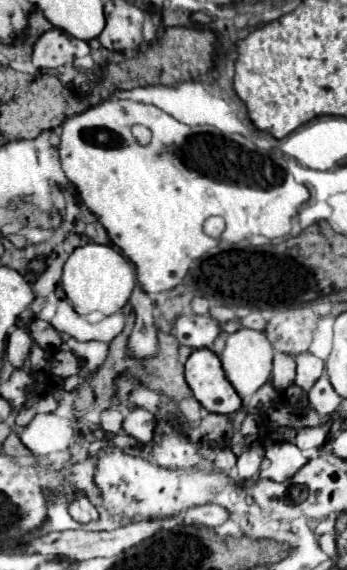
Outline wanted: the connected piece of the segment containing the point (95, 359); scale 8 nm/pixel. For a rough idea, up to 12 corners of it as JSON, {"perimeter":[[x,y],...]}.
{"perimeter":[[66,342],[90,376],[106,358],[106,342]]}

